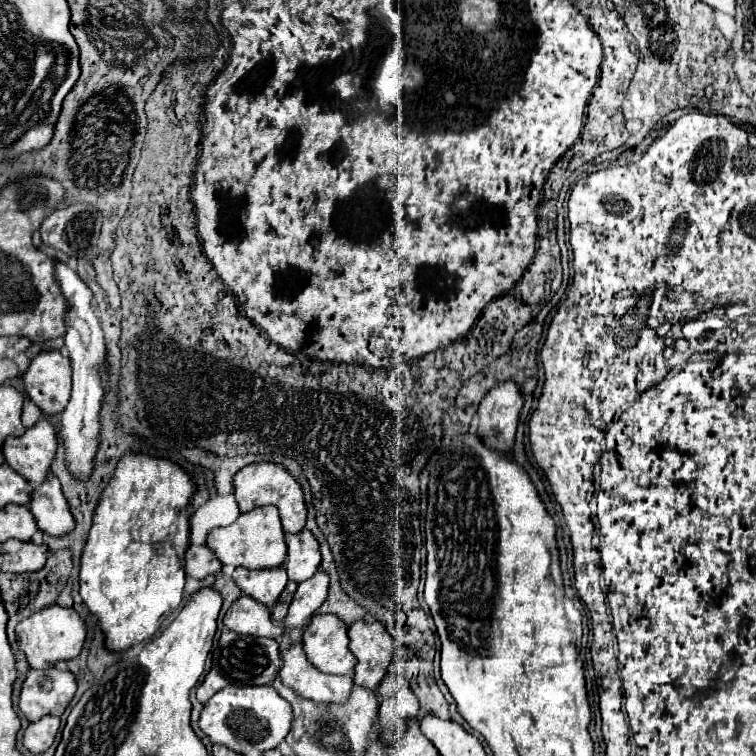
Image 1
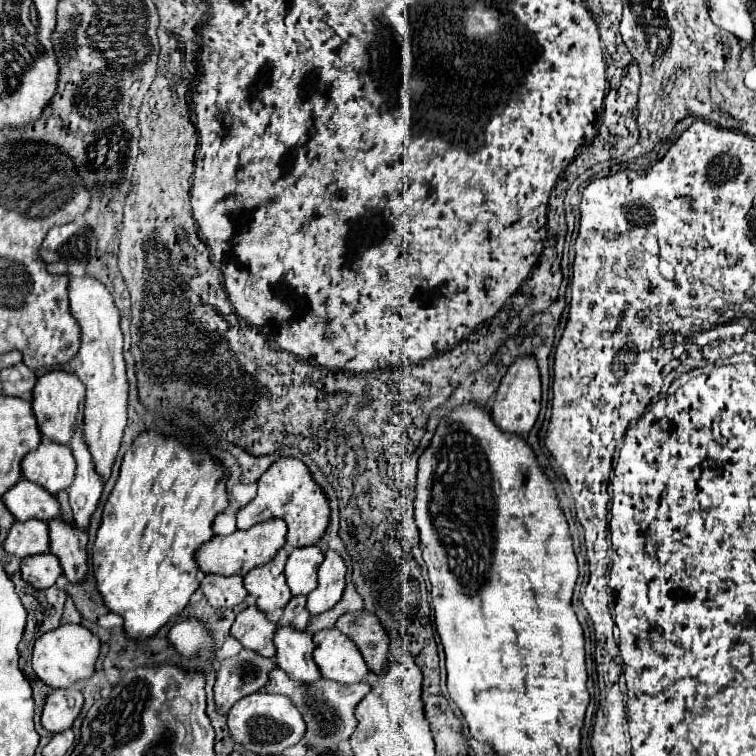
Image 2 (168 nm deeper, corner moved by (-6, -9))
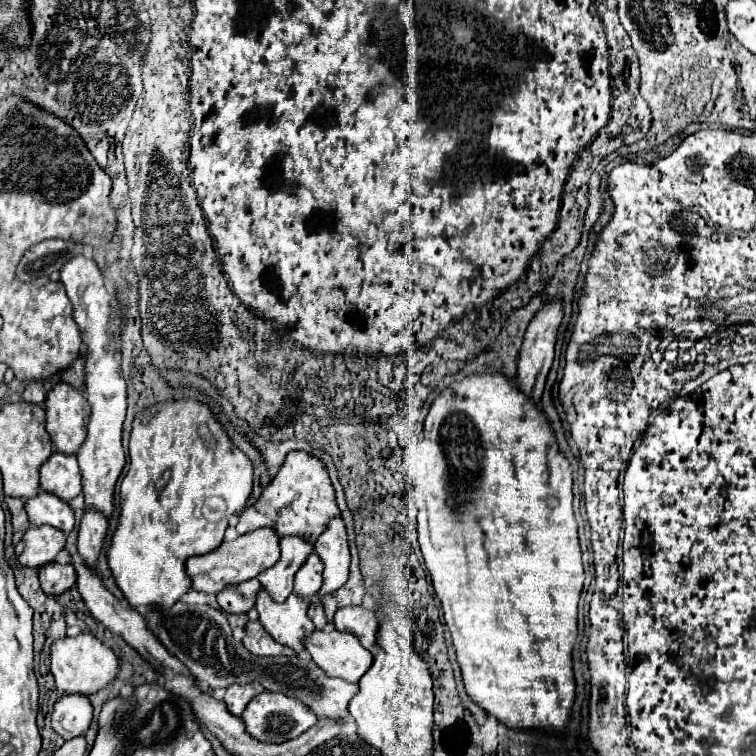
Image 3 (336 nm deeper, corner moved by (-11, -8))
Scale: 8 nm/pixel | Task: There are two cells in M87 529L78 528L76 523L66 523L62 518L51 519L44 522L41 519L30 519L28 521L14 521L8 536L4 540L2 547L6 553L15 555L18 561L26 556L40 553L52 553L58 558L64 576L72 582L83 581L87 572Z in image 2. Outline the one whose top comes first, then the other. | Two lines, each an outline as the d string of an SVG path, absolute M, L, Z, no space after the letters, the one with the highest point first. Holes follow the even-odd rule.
M62 518L51 519L47 524L49 553L58 558L69 581L83 581L87 572L87 529L78 528L76 523L66 523Z
M41 519L14 521L2 547L18 561L26 556L49 552L49 530Z

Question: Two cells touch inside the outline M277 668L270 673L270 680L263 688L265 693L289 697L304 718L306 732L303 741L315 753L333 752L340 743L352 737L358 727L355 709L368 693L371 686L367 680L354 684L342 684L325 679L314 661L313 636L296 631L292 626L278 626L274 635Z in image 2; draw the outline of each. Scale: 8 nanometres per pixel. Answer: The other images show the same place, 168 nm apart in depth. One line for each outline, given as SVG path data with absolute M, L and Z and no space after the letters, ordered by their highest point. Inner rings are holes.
M278 626L274 645L277 668L286 673L291 681L308 685L324 679L321 669L314 661L313 636L296 631L292 626Z
M280 668L273 669L270 680L263 688L265 693L279 694L289 697L294 702L298 711L304 718L306 732L303 733L303 741L308 749L315 753L333 752L337 750L340 743L352 737L358 727L355 709L368 693L371 686L367 680L354 684L342 684L337 681L322 679L314 684L299 684L287 678Z

